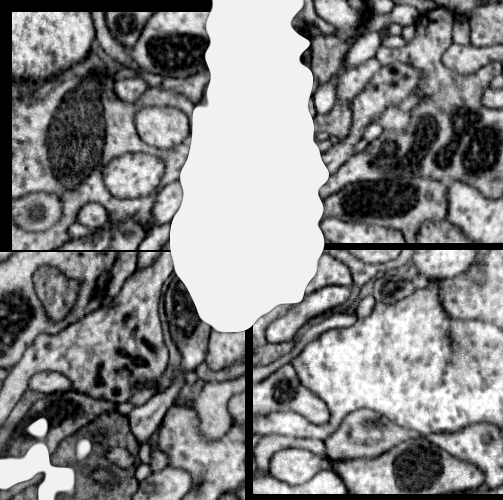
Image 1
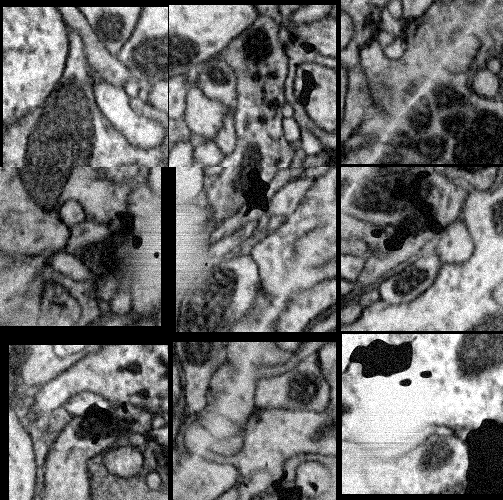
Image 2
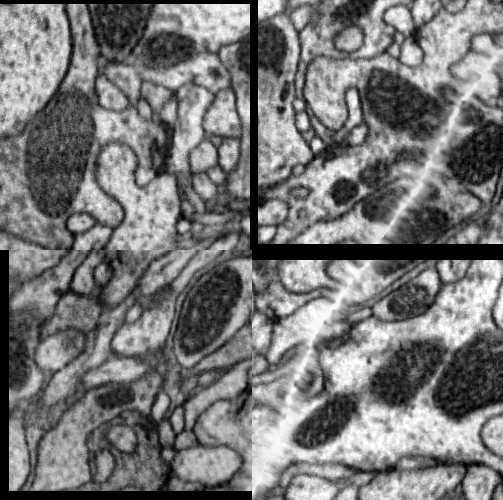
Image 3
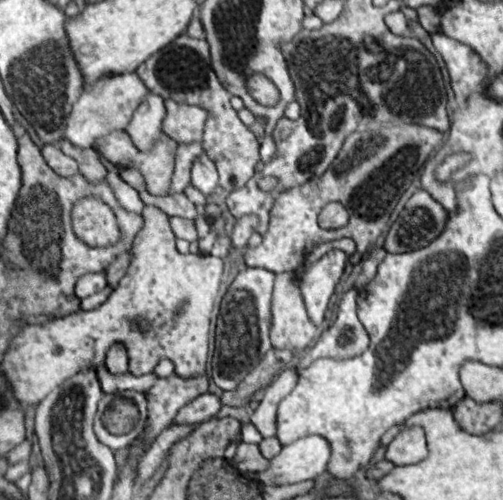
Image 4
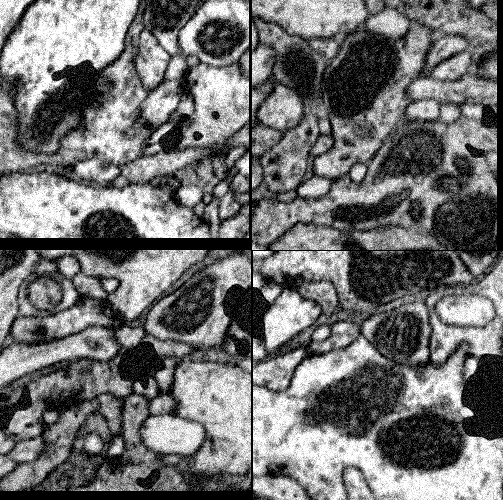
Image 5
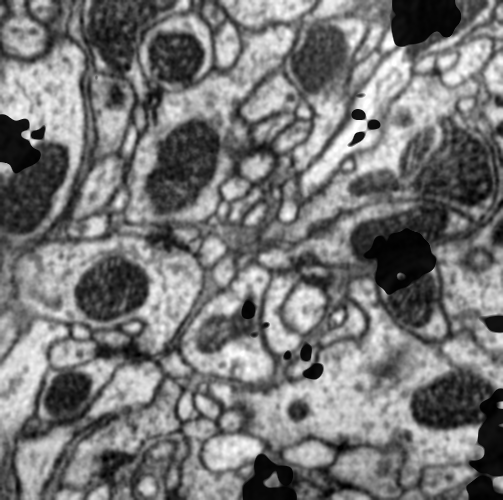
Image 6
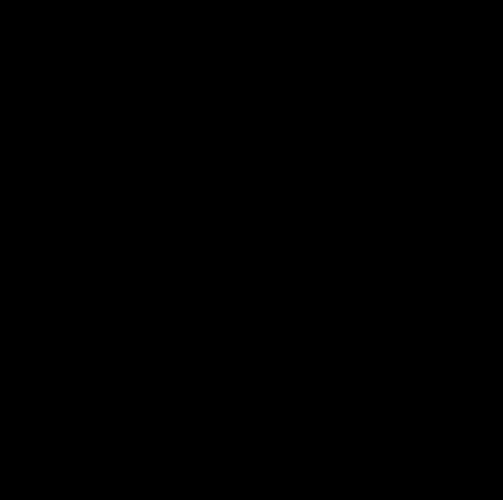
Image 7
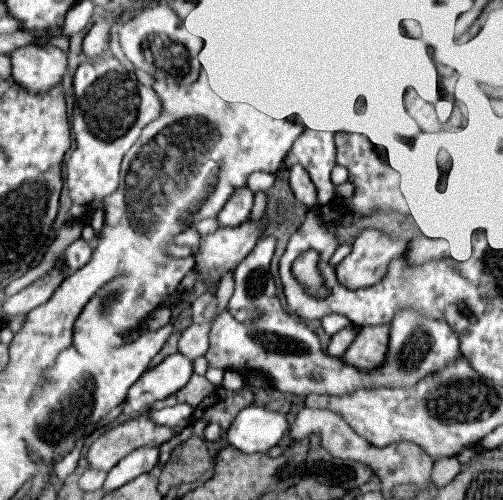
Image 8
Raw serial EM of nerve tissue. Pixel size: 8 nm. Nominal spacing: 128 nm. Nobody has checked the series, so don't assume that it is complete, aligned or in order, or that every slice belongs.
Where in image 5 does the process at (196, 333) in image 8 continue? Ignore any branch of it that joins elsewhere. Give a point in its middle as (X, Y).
(129, 336)

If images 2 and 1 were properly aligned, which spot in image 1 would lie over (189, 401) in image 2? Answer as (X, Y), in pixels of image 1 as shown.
(174, 387)

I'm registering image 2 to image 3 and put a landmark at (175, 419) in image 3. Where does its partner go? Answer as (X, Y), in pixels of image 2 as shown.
(179, 439)

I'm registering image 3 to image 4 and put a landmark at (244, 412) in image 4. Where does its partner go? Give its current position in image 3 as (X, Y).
(186, 392)

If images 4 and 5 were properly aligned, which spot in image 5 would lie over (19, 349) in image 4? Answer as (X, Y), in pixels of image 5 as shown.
(4, 175)

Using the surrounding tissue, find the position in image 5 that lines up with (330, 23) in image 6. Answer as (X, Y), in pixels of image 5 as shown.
(376, 48)

